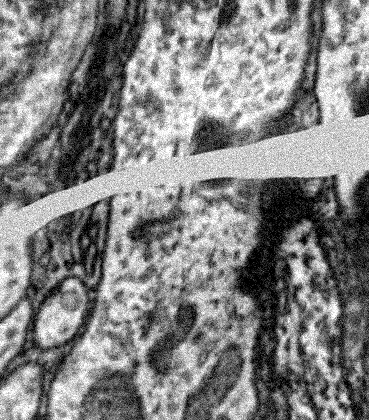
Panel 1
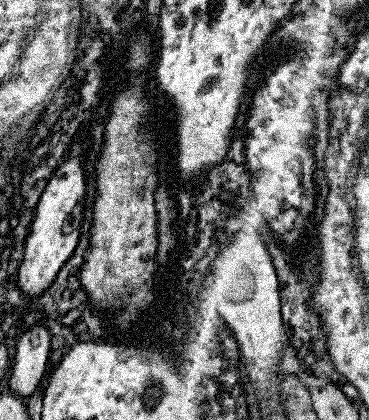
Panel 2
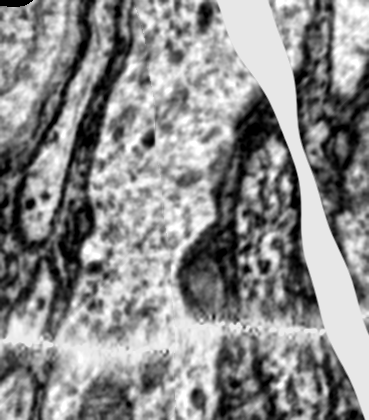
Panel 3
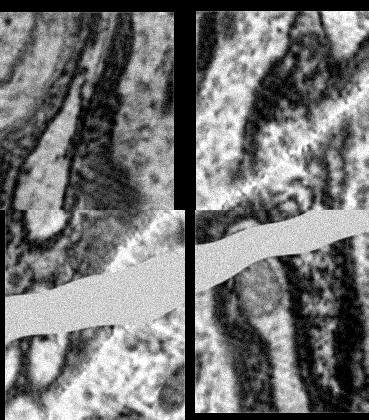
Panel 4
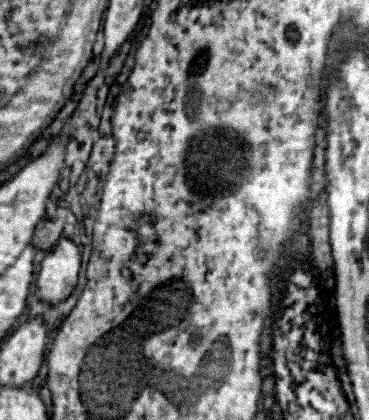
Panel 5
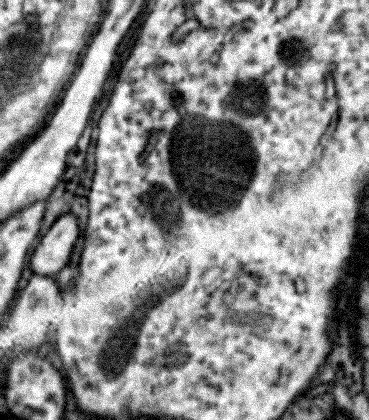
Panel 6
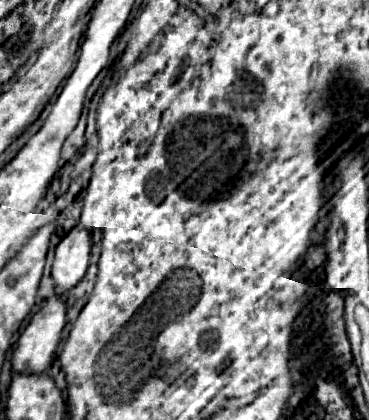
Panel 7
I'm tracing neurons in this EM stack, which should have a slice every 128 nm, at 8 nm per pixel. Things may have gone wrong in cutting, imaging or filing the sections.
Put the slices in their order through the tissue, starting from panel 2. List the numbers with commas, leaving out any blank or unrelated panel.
2, 4, 3, 1, 5, 7, 6

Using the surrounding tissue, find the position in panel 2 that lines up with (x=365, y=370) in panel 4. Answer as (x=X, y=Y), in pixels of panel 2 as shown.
(x=346, y=365)

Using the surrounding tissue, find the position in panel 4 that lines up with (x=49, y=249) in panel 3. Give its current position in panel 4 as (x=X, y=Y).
(x=65, y=216)

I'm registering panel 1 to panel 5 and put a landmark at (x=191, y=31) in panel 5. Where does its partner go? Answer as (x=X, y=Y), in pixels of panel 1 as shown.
(x=186, y=35)

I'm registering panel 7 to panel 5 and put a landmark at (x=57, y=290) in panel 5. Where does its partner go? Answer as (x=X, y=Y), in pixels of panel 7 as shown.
(x=69, y=293)

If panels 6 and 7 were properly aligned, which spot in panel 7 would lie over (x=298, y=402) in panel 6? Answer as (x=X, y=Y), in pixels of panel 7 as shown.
(x=303, y=409)

